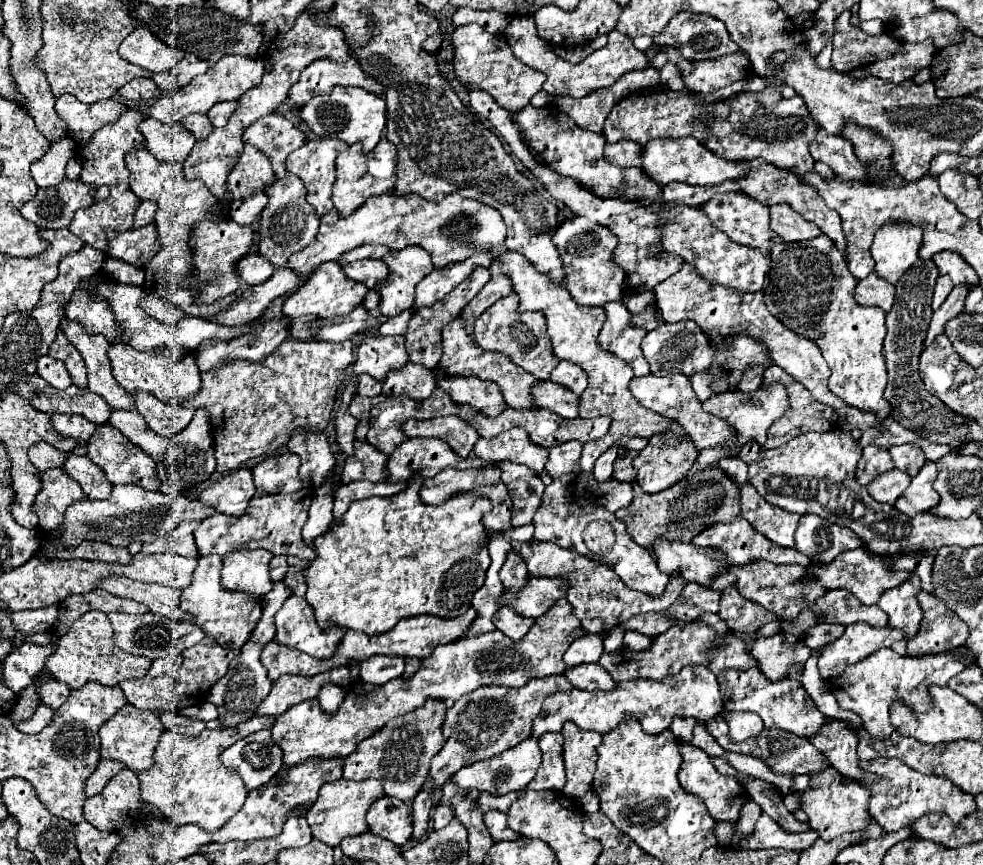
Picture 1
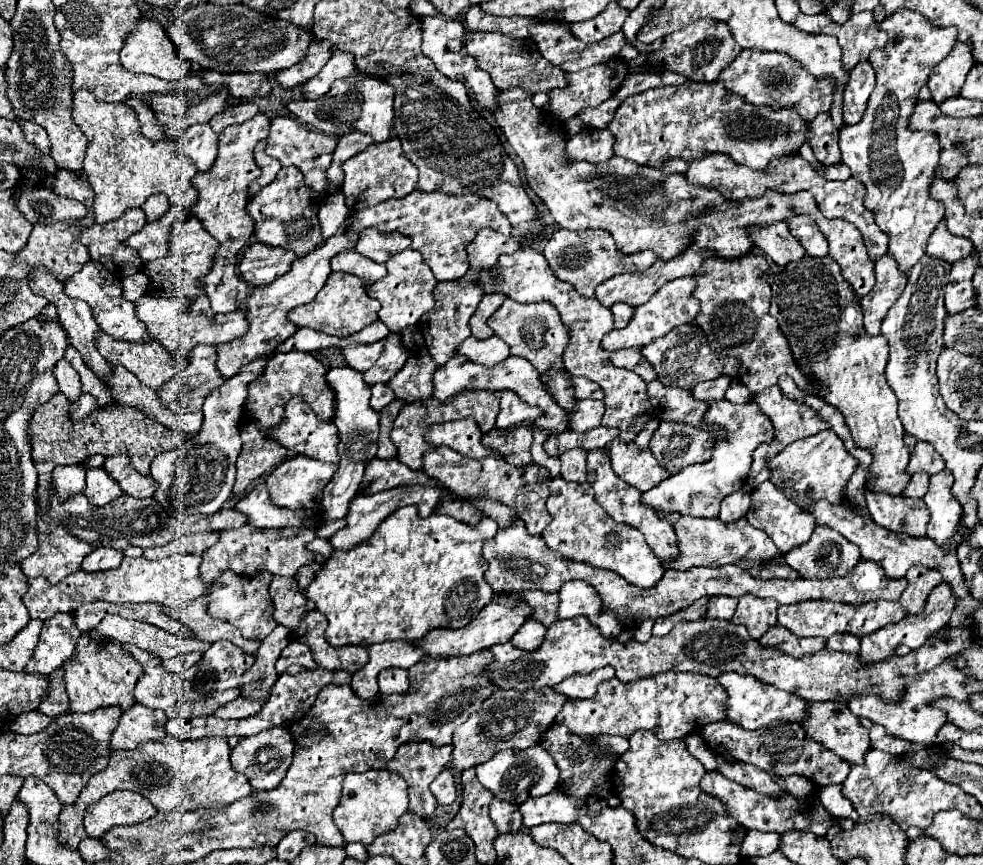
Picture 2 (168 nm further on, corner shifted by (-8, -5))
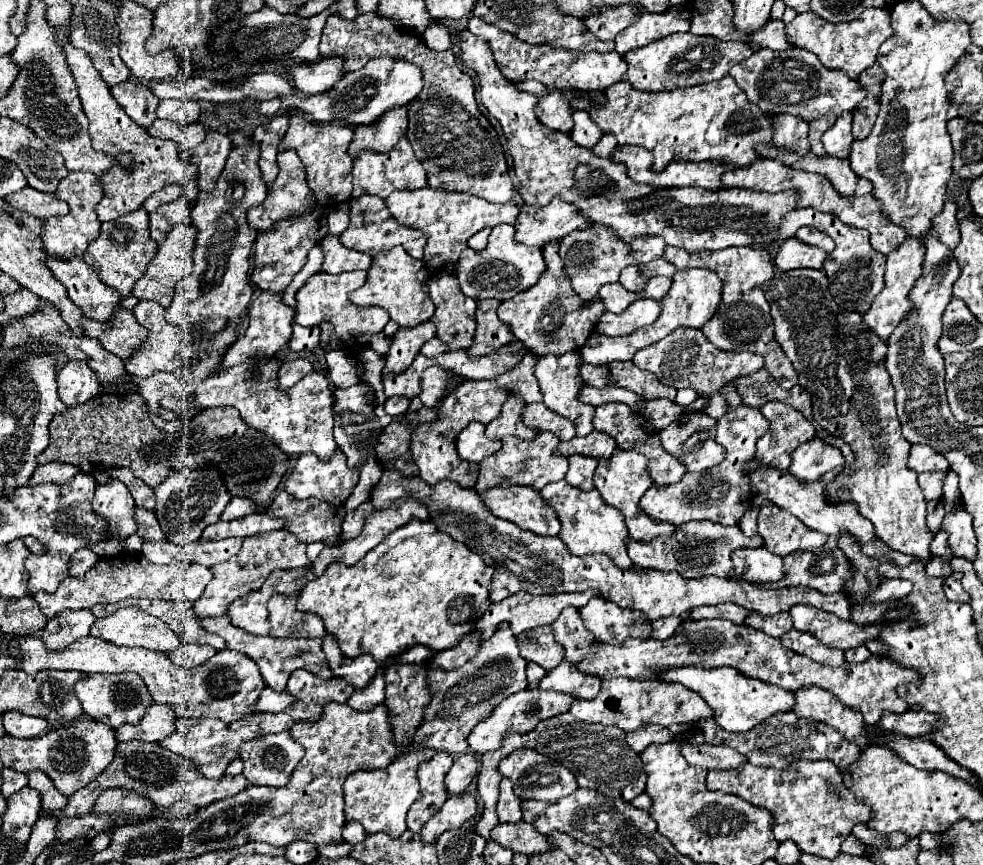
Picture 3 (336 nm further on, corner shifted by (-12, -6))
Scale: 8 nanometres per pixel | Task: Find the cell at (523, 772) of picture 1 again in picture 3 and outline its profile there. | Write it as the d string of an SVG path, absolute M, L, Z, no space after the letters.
M518 748L510 756L506 756L500 762L500 774L508 776L514 782L514 792L520 800L550 802L550 800L570 796L574 790L578 790L578 782L576 782L574 774L570 774L570 770L566 770L566 766L552 762L548 756L542 756L532 748Z

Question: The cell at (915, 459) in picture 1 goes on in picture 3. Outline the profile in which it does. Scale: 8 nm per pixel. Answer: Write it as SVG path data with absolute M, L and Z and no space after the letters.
M912 444L910 458L908 458L908 468L914 472L930 472L930 470L948 470L948 462L942 454L938 454L930 446L922 444Z

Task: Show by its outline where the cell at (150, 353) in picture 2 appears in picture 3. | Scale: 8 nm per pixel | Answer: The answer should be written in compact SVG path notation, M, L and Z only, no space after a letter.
M118 308L106 324L82 316L80 326L88 338L96 338L102 348L122 360L130 358L130 352L134 352L134 348L146 340L146 328L136 322L132 310L124 308Z

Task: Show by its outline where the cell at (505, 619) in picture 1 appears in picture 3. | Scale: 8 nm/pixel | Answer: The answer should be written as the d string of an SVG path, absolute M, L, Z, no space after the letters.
M540 626L534 630L522 632L518 636L518 646L524 660L536 662L544 670L552 670L564 660L562 644L554 640L550 626Z

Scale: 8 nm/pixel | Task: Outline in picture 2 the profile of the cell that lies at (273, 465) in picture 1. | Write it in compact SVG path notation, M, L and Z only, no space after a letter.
M306 455L288 457L266 479L270 499L274 501L274 505L286 507L286 509L304 509L304 507L318 509L320 501L322 501L322 491L324 491L326 483L332 479L334 469L336 469L336 465L320 463L320 461L314 461Z

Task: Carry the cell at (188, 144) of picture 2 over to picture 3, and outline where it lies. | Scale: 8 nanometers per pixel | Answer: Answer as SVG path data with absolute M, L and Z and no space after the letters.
M208 132L206 140L198 144L194 150L180 152L180 158L184 162L198 166L198 188L204 192L212 192L216 186L216 178L222 174L226 158L232 150L232 142L228 136L222 136L218 132Z

